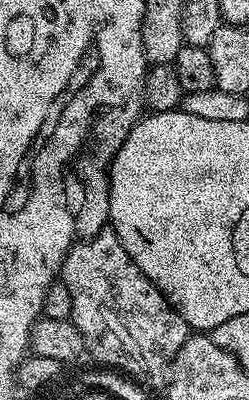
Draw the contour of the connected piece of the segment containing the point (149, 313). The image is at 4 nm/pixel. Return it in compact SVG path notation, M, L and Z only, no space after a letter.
M104 228L91 238L75 242L74 247L66 253L60 280L68 288L68 296L72 296L69 321L80 332L85 353L91 354L98 361L95 363L113 368L143 384L167 381L170 364L176 352L180 352L180 348L190 337L191 328L184 316L180 316L180 312L176 312L176 308L168 304L156 284L152 284L152 280L148 280L148 276L144 276L144 272L136 268L132 256L124 252L124 244L120 244L113 229Z

